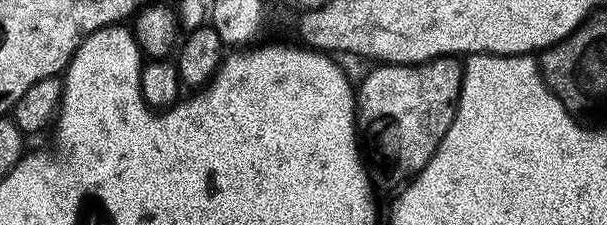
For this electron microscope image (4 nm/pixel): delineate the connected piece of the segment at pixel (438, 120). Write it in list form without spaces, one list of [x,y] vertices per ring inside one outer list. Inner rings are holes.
[[[444,57],[442,59],[430,59],[427,63],[384,63],[375,65],[371,72],[363,79],[363,84],[358,84],[357,98],[355,101],[355,121],[357,124],[358,134],[361,136],[362,142],[372,151],[373,154],[379,155],[381,162],[387,166],[387,171],[391,175],[407,175],[414,176],[429,161],[429,157],[433,157],[433,153],[437,149],[437,145],[441,145],[441,141],[445,137],[445,133],[449,129],[449,125],[455,116],[455,110],[459,104],[459,94],[461,93],[461,85],[463,84],[463,63],[455,57]]]

